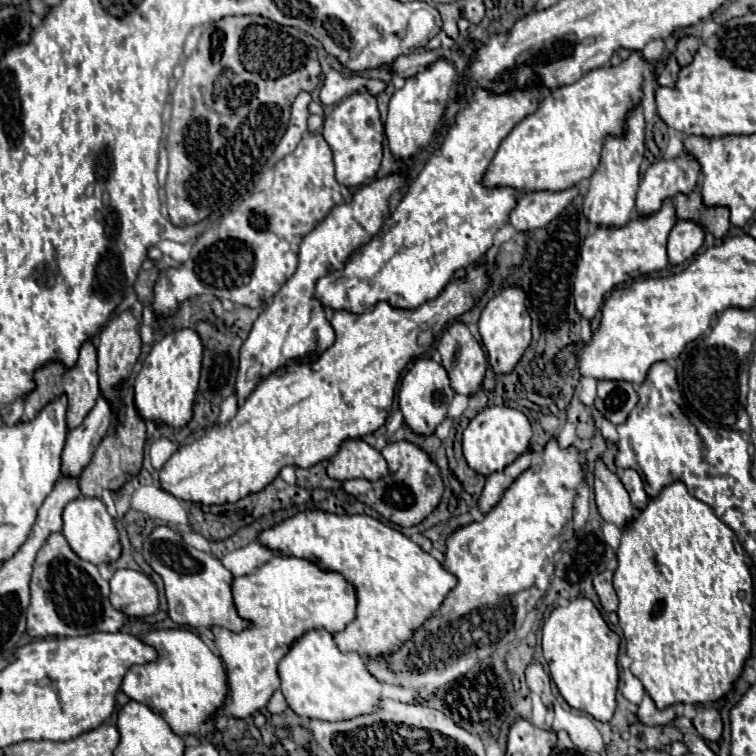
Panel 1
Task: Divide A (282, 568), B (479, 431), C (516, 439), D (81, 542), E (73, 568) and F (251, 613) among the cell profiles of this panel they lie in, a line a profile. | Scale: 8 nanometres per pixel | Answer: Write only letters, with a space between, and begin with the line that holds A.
A F
B C
D
E

